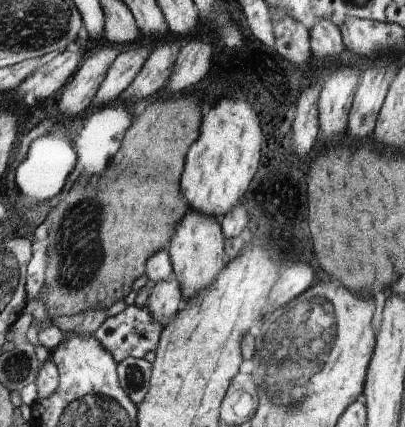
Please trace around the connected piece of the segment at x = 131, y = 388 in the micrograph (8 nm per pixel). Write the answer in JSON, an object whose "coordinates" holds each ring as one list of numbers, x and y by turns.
{"coordinates":[[133,356,118,362,121,385,137,405,146,398,149,391,153,366,154,362,150,363,147,359]]}

